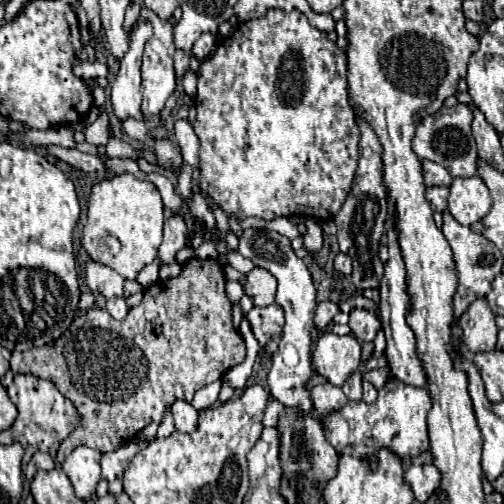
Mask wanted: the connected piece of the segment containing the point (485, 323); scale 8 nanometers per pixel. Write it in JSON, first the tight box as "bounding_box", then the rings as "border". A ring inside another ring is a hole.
{"bounding_box":[460,298,498,354],"border":[[[478,298],[468,306],[468,310],[460,316],[460,326],[464,330],[462,342],[472,354],[490,352],[496,348],[498,326],[486,298]]]}

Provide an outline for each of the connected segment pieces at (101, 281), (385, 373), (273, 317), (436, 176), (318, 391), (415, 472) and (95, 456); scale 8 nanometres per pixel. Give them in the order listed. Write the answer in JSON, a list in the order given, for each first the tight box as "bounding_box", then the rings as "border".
[{"bounding_box":[86,260,124,298],"border":[[[94,260],[86,262],[86,284],[94,294],[102,294],[104,298],[122,296],[124,278],[104,264],[96,264]]]},{"bounding_box":[364,366,390,390],"border":[[[384,366],[384,368],[376,368],[376,370],[370,370],[364,374],[364,380],[372,382],[376,390],[382,390],[384,384],[390,380],[390,368]]]},{"bounding_box":[248,304,284,356],"border":[[[270,304],[266,308],[252,308],[248,312],[248,322],[262,352],[266,356],[272,356],[278,348],[284,326],[284,312],[280,312],[280,306]]]},{"bounding_box":[422,160,452,186],"border":[[[422,160],[422,166],[424,166],[426,186],[450,186],[452,176],[444,166],[430,162],[430,160]]]},{"bounding_box":[312,382,348,414],"border":[[[324,382],[312,388],[312,402],[314,402],[316,414],[330,414],[340,410],[348,402],[348,398],[344,396],[342,388],[332,386],[330,382]]]},{"bounding_box":[406,464,440,502],"border":[[[412,464],[406,468],[406,482],[412,486],[416,500],[426,502],[440,486],[440,470],[434,464]]]},{"bounding_box":[62,446,100,500],"border":[[[78,446],[64,460],[62,470],[68,474],[74,486],[74,494],[80,500],[88,500],[100,482],[100,452],[88,446]]]}]

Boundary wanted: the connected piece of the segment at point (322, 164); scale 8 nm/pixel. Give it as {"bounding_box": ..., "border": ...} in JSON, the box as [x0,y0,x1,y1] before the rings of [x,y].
{"bounding_box":[194,8,360,222],"border":[[[270,8],[266,16],[248,20],[236,28],[236,32],[230,38],[224,38],[218,46],[218,50],[202,60],[198,70],[198,92],[196,92],[196,110],[198,110],[198,122],[194,124],[196,136],[200,138],[200,164],[202,164],[202,176],[200,176],[200,188],[204,194],[212,196],[214,202],[226,212],[234,214],[236,218],[248,218],[248,216],[260,216],[264,220],[272,220],[278,216],[306,216],[306,218],[320,218],[322,222],[328,222],[336,216],[336,212],[342,208],[352,180],[356,172],[356,160],[358,160],[358,142],[360,142],[360,130],[356,124],[356,114],[350,106],[348,98],[348,84],[346,84],[346,54],[340,50],[334,42],[326,38],[326,32],[320,32],[312,28],[306,20],[306,16],[298,10],[284,12]]]}

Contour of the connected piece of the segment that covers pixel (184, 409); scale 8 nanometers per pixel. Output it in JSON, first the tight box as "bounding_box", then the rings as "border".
{"bounding_box":[172,400,198,434],"border":[[[176,400],[172,404],[172,416],[174,416],[174,426],[178,432],[186,434],[198,428],[198,410],[186,400]]]}

